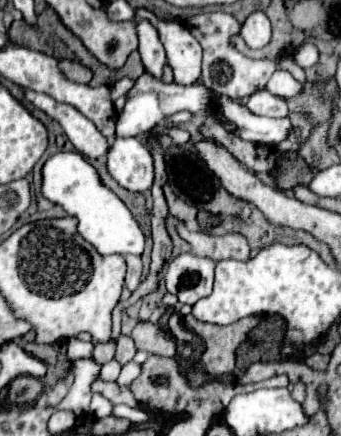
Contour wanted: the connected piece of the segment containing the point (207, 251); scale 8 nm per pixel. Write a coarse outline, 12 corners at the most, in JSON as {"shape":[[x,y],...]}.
{"shape":[[182,222],[176,232],[196,256],[212,260],[248,260],[242,234],[210,236],[190,232]]}

